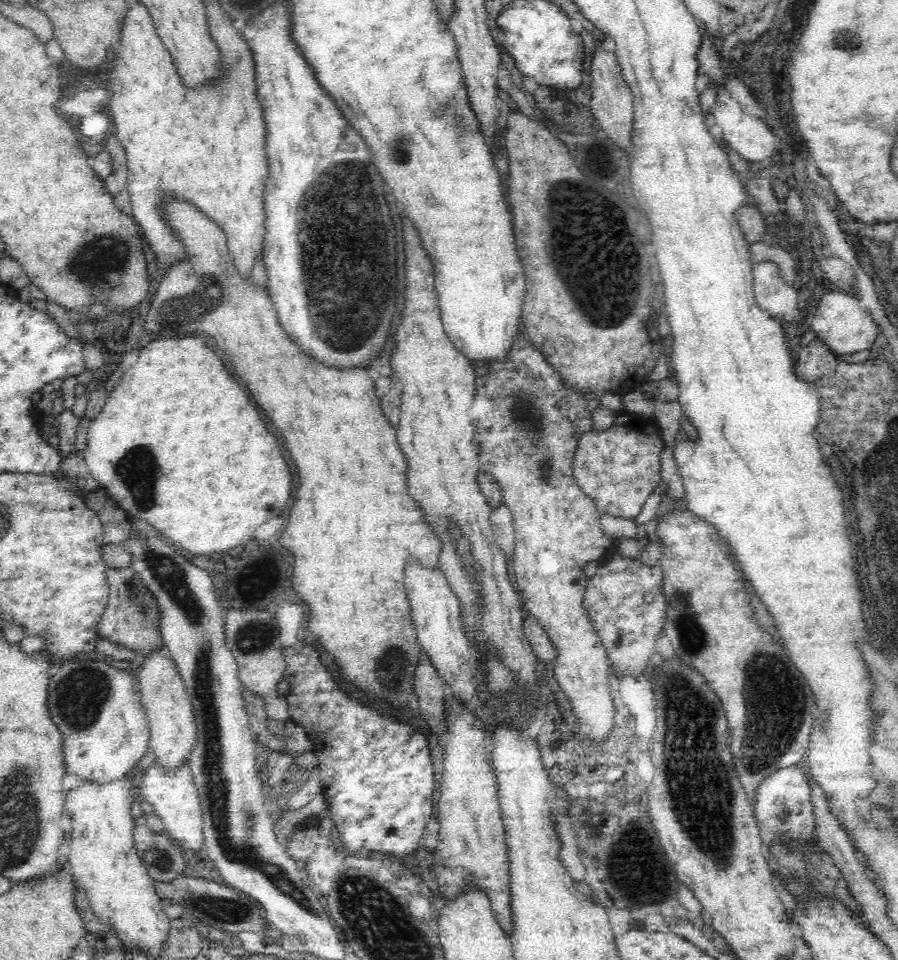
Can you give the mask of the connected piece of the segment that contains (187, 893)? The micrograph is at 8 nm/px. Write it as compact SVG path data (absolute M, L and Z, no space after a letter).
M180 876L174 882L155 883L156 893L160 898L168 898L184 907L185 915L203 922L205 925L218 928L227 934L250 931L257 934L268 934L262 905L252 896L231 888L228 884L204 882L204 878Z

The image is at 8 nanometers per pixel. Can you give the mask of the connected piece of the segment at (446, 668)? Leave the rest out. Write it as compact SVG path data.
M411 556L403 568L404 588L412 608L412 620L417 640L430 657L432 665L447 687L452 690L456 701L467 704L475 694L470 663L474 661L473 646L464 626L460 599L452 591L447 576L440 567L428 568Z

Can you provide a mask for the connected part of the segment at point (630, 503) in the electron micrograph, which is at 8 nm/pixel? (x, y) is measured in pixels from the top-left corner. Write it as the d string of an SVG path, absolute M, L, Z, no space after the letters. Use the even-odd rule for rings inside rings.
M614 423L605 429L593 426L577 437L571 460L574 481L596 505L600 515L634 522L644 508L644 501L661 480L660 453L664 445L657 429L643 431L630 424L616 426Z

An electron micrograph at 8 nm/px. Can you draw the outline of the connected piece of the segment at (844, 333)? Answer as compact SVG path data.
M844 290L824 293L824 298L816 307L810 324L818 340L836 355L856 354L868 350L874 346L874 340L878 336L878 328L870 318L870 313L860 306L858 299L844 294Z

